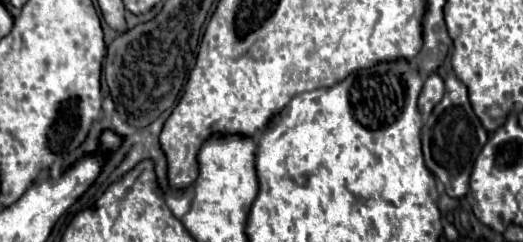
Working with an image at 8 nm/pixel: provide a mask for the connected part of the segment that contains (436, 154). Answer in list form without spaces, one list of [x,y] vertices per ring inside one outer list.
[[[448,76],[444,82],[446,92],[442,100],[434,106],[434,110],[426,116],[422,126],[422,152],[426,168],[442,182],[444,192],[452,198],[462,198],[468,192],[470,174],[476,156],[488,140],[488,132],[484,130],[478,116],[472,112],[466,86],[456,76]]]

